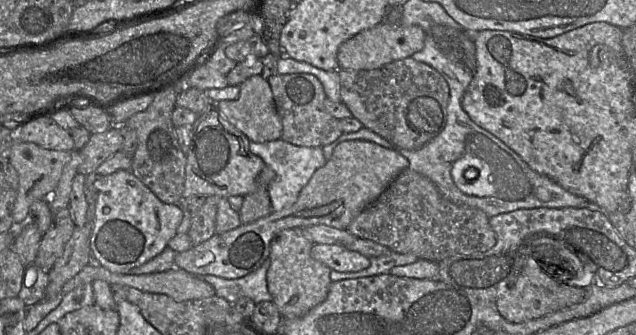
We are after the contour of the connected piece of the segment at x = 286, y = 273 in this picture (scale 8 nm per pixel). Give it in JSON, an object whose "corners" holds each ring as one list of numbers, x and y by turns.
{"corners":[[301,228,282,230,271,241,267,287,283,318,304,316,326,299,333,283,330,278,332,270,312,257,313,245,314,243,302,234]]}

